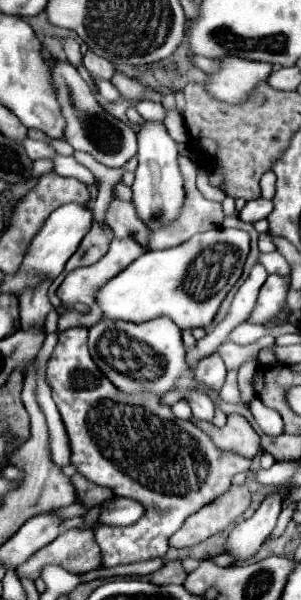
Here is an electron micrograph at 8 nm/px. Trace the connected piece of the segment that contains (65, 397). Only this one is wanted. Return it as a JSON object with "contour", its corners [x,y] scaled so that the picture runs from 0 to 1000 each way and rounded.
{"contour":[[[249,543],[196,557],[196,570],[176,583],[169,600],[156,603],[156,640],[176,650],[176,667],[203,687],[229,747],[236,747],[236,773],[276,790],[296,803],[322,810],[362,813],[375,823],[429,827],[475,840],[482,860],[435,877],[415,880],[309,880],[316,900],[336,913],[342,943],[395,943],[395,940],[442,940],[468,933],[535,930],[555,920],[555,900],[581,883],[601,880],[615,863],[654,853],[681,837],[748,823],[767,810],[781,790],[827,783],[841,763],[814,763],[787,753],[721,750],[708,733],[635,700],[588,700],[575,717],[575,687],[561,677],[535,673],[528,657],[402,657],[355,630],[322,617],[322,607],[296,593],[289,583],[289,547]]]}

